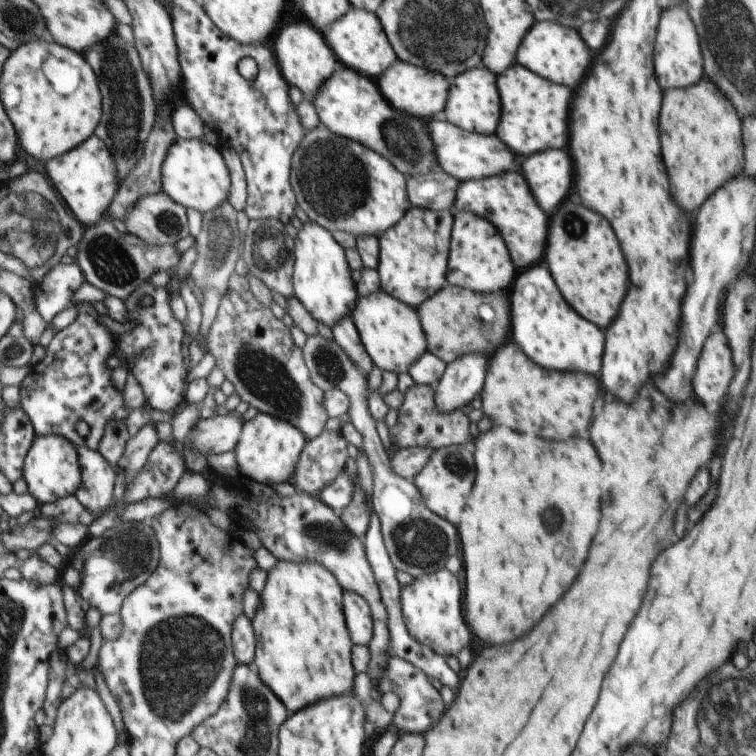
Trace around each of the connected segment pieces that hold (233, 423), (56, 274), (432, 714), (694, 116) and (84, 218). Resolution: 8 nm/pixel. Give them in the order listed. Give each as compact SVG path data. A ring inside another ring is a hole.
M232 414L214 415L207 420L201 419L197 422L196 426L187 434L188 443L202 455L220 455L235 451L238 445L244 422L240 422L236 416Z
M60 262L40 283L32 283L36 311L46 324L50 324L59 313L73 306L72 296L84 282L84 276L76 262Z
M390 656L385 674L387 678L386 688L396 694L400 700L400 707L390 724L393 730L398 733L423 735L440 721L445 712L444 702L439 691L432 686L429 677L424 672L402 658Z
M705 77L688 90L668 90L664 94L660 146L670 178L670 194L682 210L698 210L710 194L742 172L745 161L740 128L743 126L732 104L728 104L720 90Z
M95 135L76 149L46 161L46 174L71 214L84 226L91 226L110 209L121 186L114 156Z

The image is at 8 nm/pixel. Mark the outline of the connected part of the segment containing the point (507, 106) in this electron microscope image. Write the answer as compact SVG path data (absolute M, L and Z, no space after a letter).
M517 62L496 76L501 114L495 136L518 156L533 156L548 148L564 148L568 140L570 90L541 78Z

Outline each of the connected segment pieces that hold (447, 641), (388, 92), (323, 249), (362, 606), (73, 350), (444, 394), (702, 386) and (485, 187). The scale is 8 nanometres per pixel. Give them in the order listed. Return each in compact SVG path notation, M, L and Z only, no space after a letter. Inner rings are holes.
M444 567L433 574L420 575L415 580L412 580L412 584L402 586L400 605L408 633L414 640L428 646L433 652L449 657L452 655L457 656L462 647L469 648L470 639L474 635L463 616L463 588L460 576L451 574Z
M398 59L375 80L380 95L391 108L408 112L410 116L416 116L416 118L441 117L449 92L449 82L450 80L439 73Z
M311 221L303 224L293 240L292 285L295 298L306 308L316 321L332 327L345 315L350 315L355 307L357 284L350 278L345 250L332 237L332 232Z
M351 591L343 592L345 624L354 645L368 645L373 636L373 621L366 600Z
M78 303L75 305L78 310L78 317L68 327L56 332L48 347L45 348L45 356L38 365L32 366L32 371L22 380L20 384L21 407L34 424L36 435L62 435L78 447L87 447L97 451L99 443L106 432L108 421L125 421L132 410L124 408L123 392L115 390L110 382L110 370L102 364L110 352L114 350L114 338L99 323L100 316L91 303ZM84 420L90 427L90 434L81 438L76 431L76 423Z
M482 353L462 355L445 367L435 387L435 404L450 413L469 404L482 391L489 359Z
M714 332L706 338L695 372L692 386L694 386L696 398L702 404L720 402L734 374L734 364L730 358L726 336L724 336L724 346L722 346L722 332Z
M520 170L505 171L482 179L460 181L453 206L453 213L473 213L490 222L505 243L511 262L516 268L527 269L530 264L542 258L545 252L548 218L534 201Z

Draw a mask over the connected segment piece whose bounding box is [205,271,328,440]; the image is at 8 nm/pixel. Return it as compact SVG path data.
M235 271L228 278L230 290L222 294L216 319L208 332L205 342L207 352L214 357L218 367L234 385L235 394L259 413L269 413L274 417L292 422L303 434L306 440L314 439L324 432L324 424L328 419L323 408L324 392L312 383L310 374L303 360L301 348L293 342L290 330L269 310L268 306L260 304L245 286L246 277Z

